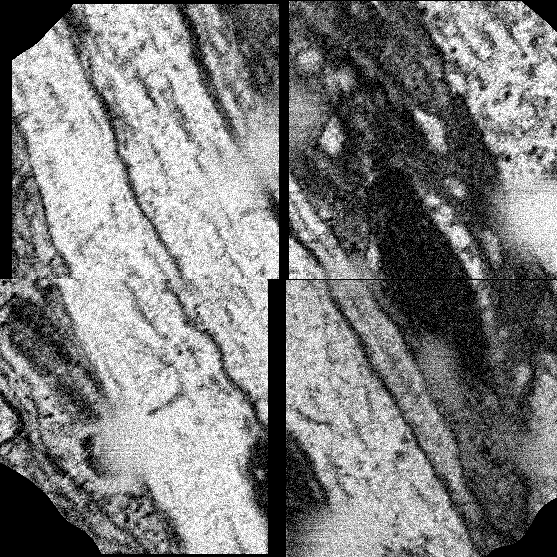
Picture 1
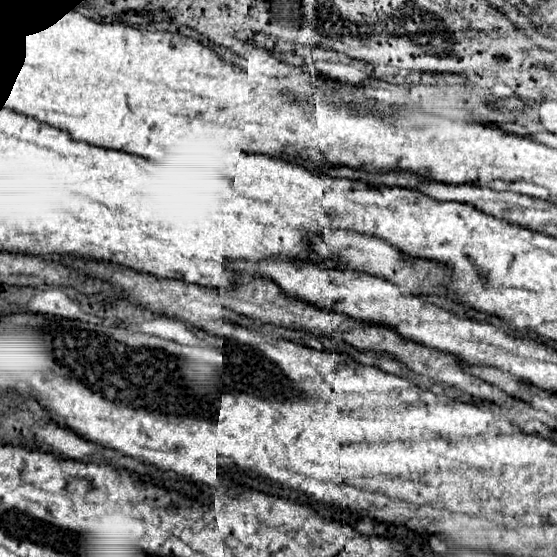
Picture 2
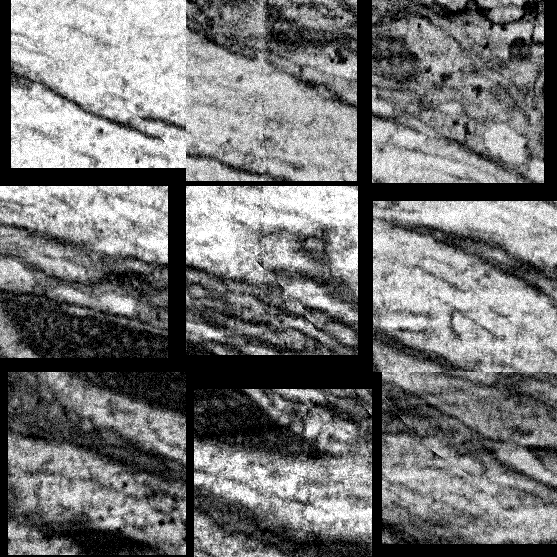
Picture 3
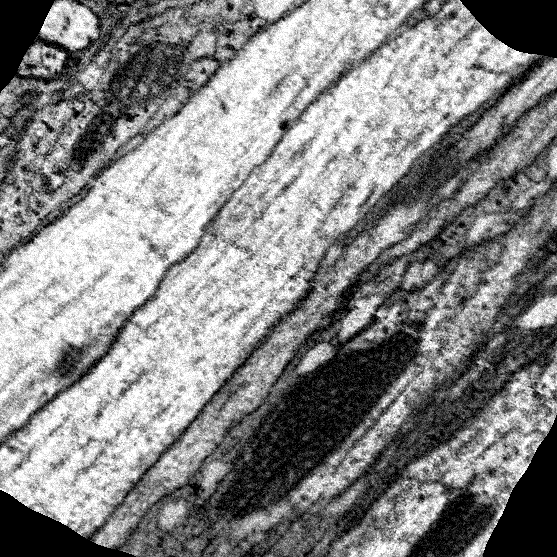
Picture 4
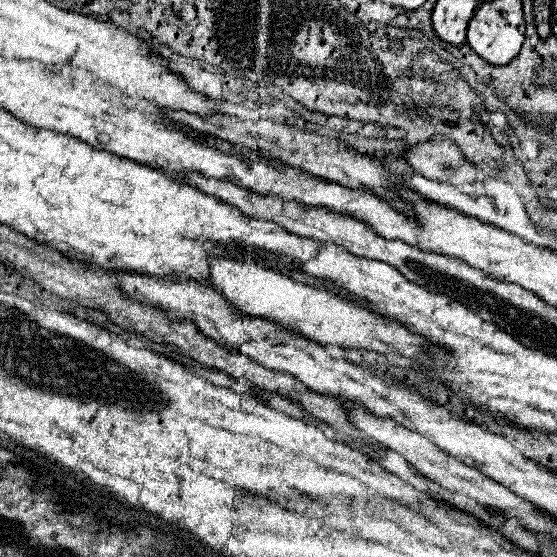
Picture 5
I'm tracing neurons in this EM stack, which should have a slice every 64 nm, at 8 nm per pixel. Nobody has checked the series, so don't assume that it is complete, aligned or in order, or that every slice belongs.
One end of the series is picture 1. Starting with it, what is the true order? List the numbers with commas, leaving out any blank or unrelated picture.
1, 4, 3, 2, 5

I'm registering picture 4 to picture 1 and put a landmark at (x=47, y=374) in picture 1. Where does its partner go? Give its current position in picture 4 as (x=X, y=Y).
(x=117, y=100)

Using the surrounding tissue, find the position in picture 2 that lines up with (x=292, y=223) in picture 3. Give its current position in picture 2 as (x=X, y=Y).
(x=353, y=228)

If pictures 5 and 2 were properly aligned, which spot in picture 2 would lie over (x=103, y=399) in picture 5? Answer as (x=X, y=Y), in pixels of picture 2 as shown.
(x=199, y=408)

